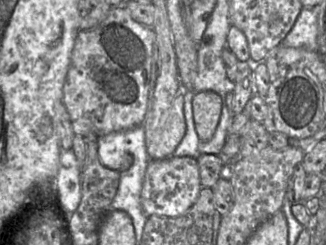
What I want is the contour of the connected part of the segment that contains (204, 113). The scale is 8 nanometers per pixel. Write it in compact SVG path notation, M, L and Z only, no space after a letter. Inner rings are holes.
M214 91L195 92L192 99L195 129L201 141L212 139L222 113L222 98Z

